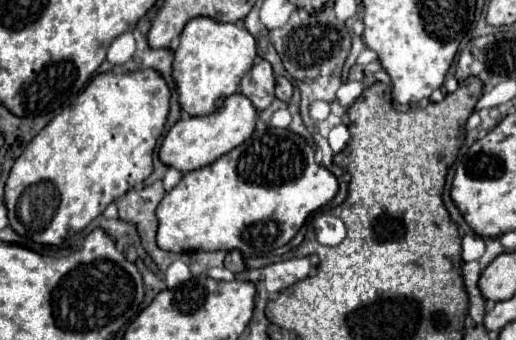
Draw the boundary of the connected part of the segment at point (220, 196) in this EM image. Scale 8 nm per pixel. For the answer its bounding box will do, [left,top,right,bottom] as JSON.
[157,129,349,257]

